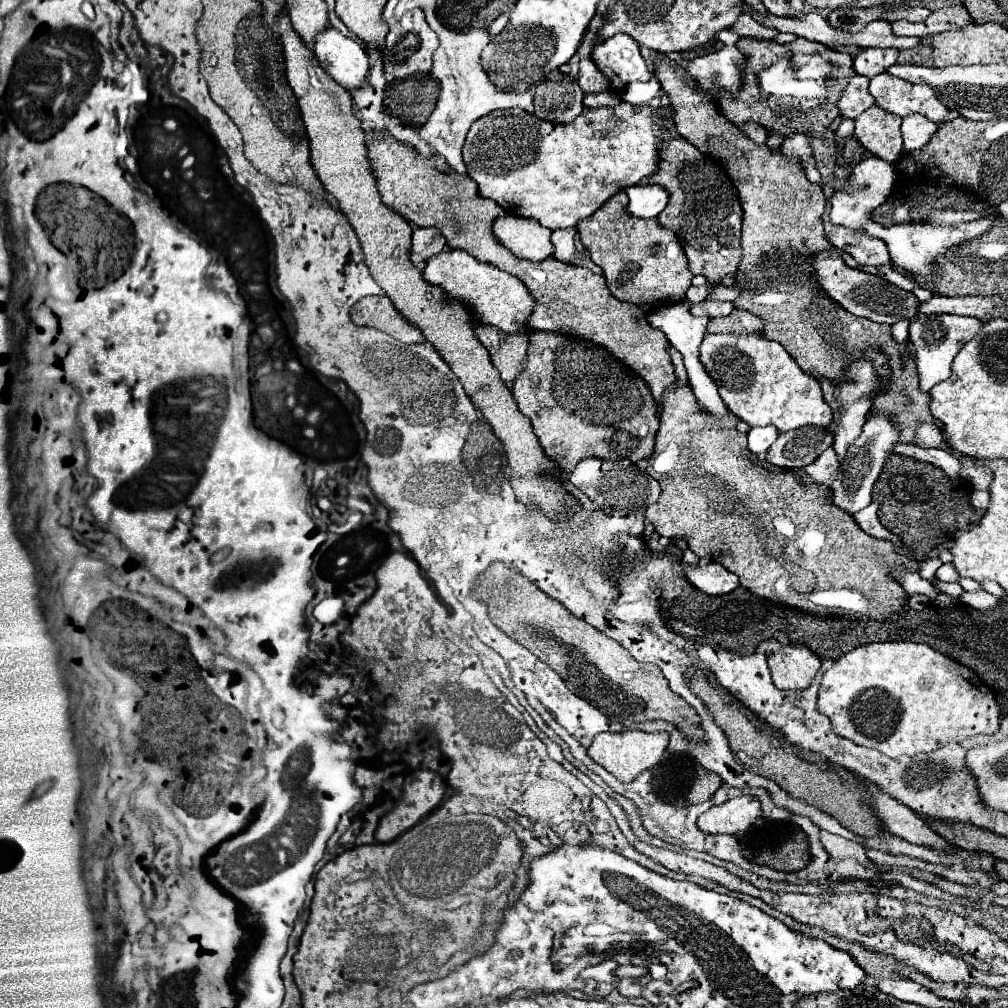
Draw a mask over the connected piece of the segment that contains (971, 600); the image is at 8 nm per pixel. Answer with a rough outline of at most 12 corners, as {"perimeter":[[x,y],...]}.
{"perimeter":[[985,590],[963,592],[959,598],[977,610],[997,606],[1001,600]]}

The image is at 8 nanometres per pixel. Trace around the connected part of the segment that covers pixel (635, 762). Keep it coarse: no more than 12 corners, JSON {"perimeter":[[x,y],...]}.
{"perimeter":[[601,732],[589,756],[621,782],[657,766],[669,732]]}

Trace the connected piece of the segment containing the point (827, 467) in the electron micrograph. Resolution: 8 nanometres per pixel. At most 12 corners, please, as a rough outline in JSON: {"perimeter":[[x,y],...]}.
{"perimeter":[[827,448],[803,472],[813,482],[829,484],[839,472],[839,458]]}

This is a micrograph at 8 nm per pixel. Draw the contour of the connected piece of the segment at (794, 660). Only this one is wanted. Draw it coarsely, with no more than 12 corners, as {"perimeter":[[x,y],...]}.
{"perimeter":[[805,644],[769,654],[779,690],[803,690],[821,668]]}

